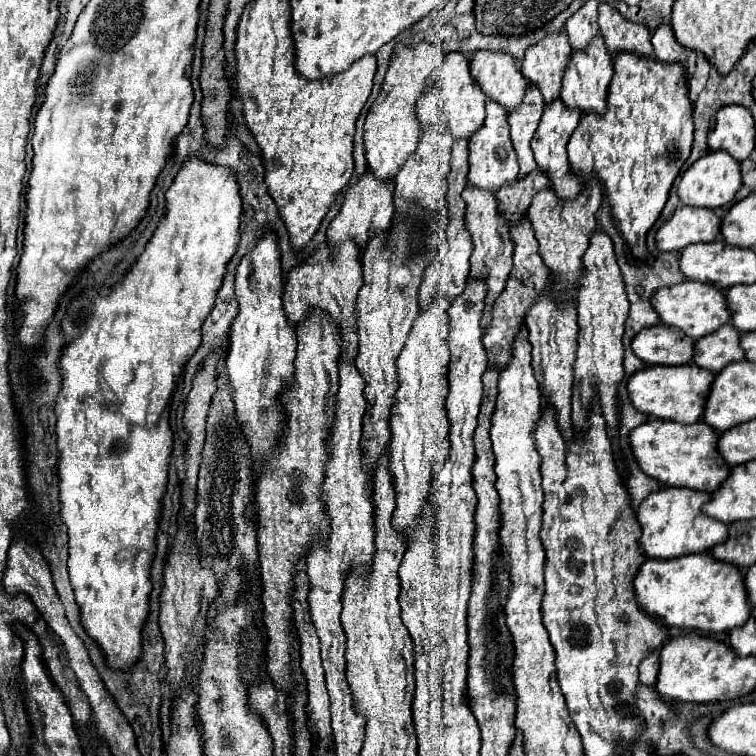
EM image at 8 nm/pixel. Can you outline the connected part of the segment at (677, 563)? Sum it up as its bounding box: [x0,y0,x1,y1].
[633,554,749,632]

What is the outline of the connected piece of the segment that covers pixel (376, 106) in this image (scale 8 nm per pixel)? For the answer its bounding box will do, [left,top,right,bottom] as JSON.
[363,42,443,180]

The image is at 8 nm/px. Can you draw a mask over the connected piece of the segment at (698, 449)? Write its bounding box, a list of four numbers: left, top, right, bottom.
[629,420,729,494]

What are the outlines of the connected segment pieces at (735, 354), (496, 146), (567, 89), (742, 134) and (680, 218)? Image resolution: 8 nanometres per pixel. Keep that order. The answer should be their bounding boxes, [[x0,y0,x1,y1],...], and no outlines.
[[691,324,745,374],[467,98,519,192],[561,36,613,112],[707,106,755,160],[655,208,721,252]]

